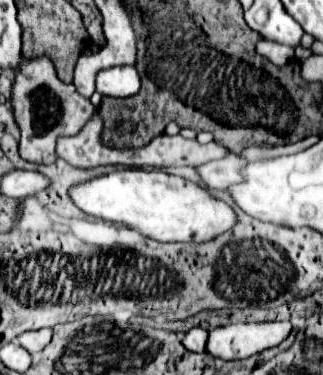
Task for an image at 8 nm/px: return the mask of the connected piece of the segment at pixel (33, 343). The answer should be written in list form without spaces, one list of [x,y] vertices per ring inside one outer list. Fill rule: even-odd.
[[[42,328],[42,330],[36,330],[36,332],[24,332],[18,342],[24,344],[24,348],[30,352],[30,354],[36,354],[40,350],[44,350],[44,346],[52,340],[52,328]]]

